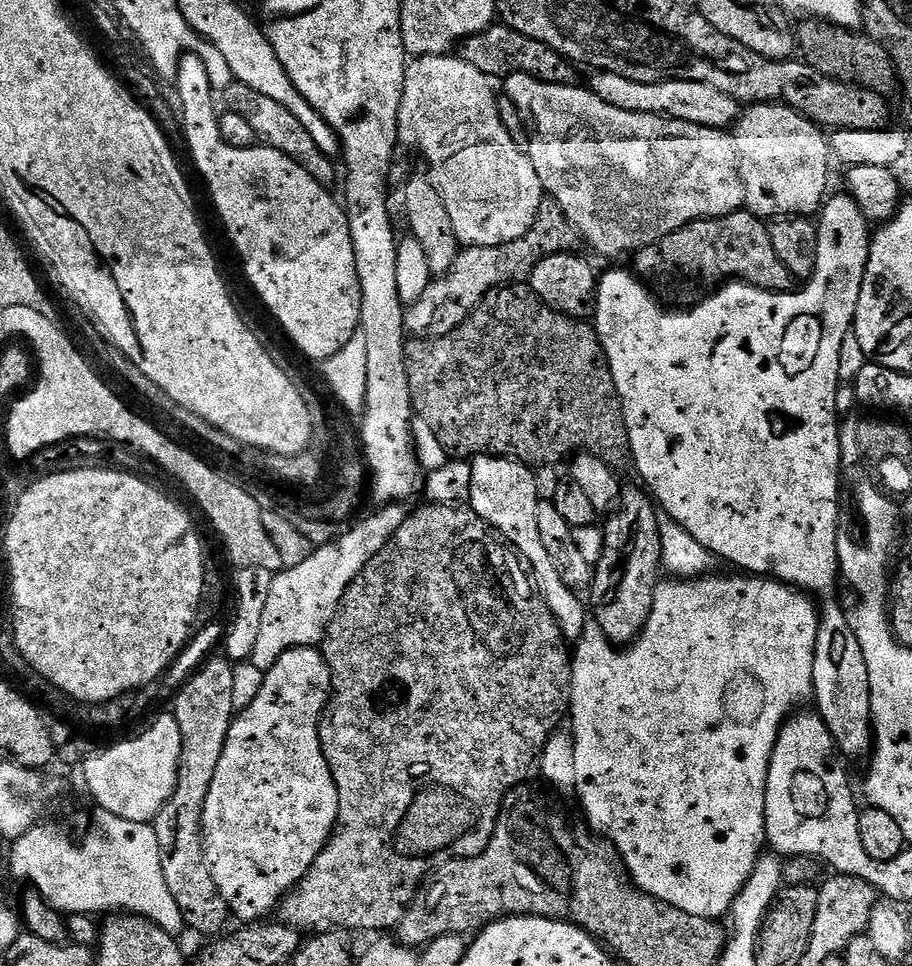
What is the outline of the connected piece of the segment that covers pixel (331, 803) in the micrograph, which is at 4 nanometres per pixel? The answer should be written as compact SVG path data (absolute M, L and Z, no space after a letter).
M316 646L290 648L282 653L276 664L266 672L262 690L254 698L254 702L233 719L232 728L228 731L226 746L222 750L222 762L218 762L218 770L214 774L214 782L210 786L210 794L206 798L204 807L204 853L208 855L208 865L214 874L214 882L220 891L220 897L228 903L229 909L235 915L237 912L242 919L246 920L244 922L259 921L259 916L266 915L272 907L273 911L281 903L282 897L291 893L299 885L305 874L314 866L318 854L324 849L333 828L336 827L338 790L328 760L324 757L324 748L320 745L319 729L320 718L331 691L332 671L328 668L323 651Z

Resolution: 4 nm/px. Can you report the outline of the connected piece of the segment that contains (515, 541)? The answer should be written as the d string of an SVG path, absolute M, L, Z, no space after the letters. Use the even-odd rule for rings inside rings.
M497 454L477 455L471 461L470 467L472 511L487 520L499 535L517 549L534 542L536 544L541 537L537 520L538 499L536 500L536 480L532 477L533 469L515 458L505 458Z

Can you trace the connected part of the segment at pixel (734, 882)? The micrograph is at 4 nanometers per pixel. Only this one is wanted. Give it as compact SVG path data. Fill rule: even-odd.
M703 575L699 578L668 578L656 591L652 614L644 631L625 652L615 652L607 639L579 641L572 661L572 703L570 732L575 737L575 791L584 795L584 812L591 827L611 840L628 867L632 883L644 892L657 896L678 910L688 908L721 908L727 913L762 856L760 843L766 840L766 794L768 767L776 740L786 721L804 699L813 695L813 682L808 678L808 656L800 660L800 624L804 624L804 604L809 597L803 591L775 579L740 576Z

